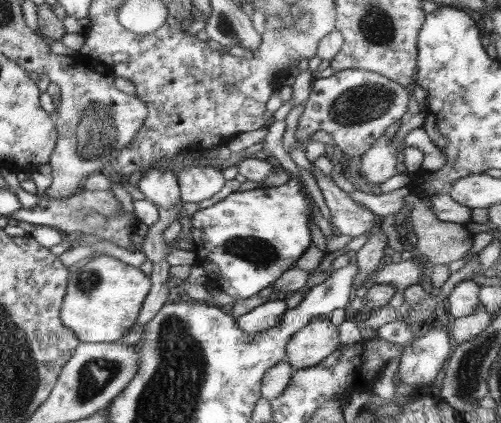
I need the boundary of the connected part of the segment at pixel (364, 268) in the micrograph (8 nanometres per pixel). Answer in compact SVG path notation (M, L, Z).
M382 230L380 233L374 232L364 246L356 252L353 260L358 266L358 275L354 277L354 289L363 285L370 278L370 274L374 274L376 270L380 269L380 261L384 257L384 247L386 247L387 241L388 239Z

